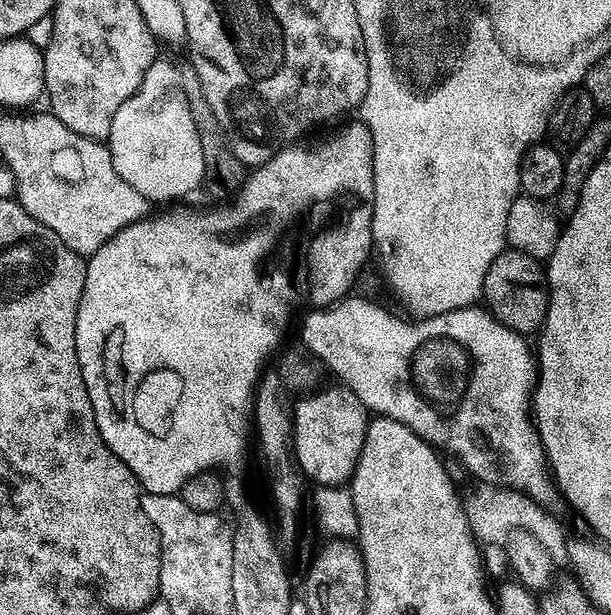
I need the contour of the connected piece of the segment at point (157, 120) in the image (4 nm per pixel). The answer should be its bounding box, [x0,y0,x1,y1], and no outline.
[105,61,205,204]

